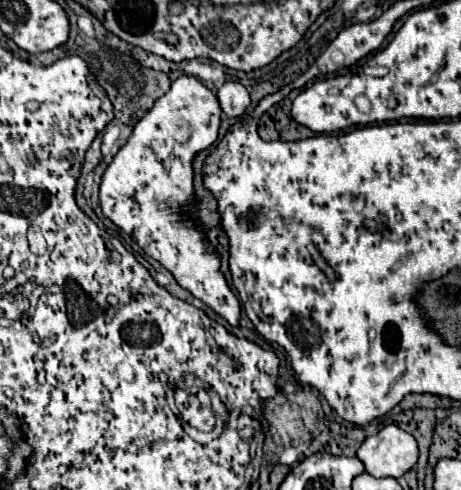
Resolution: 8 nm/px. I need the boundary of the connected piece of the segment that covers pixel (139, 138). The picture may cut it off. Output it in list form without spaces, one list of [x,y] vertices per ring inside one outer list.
[[[182,75],[178,77],[170,91],[162,95],[154,107],[136,123],[128,143],[118,151],[118,155],[112,159],[108,169],[104,171],[102,183],[100,183],[100,207],[108,219],[114,221],[120,229],[130,233],[130,237],[158,263],[162,263],[174,279],[180,283],[180,287],[188,289],[194,297],[204,301],[210,309],[214,309],[218,315],[222,315],[232,327],[240,321],[240,301],[232,293],[232,289],[226,283],[226,277],[222,273],[222,255],[218,249],[210,243],[204,229],[200,229],[200,221],[192,217],[192,213],[198,209],[196,197],[194,197],[194,169],[192,161],[194,157],[208,149],[218,139],[218,127],[220,127],[220,105],[216,95],[200,83],[200,79]]]

